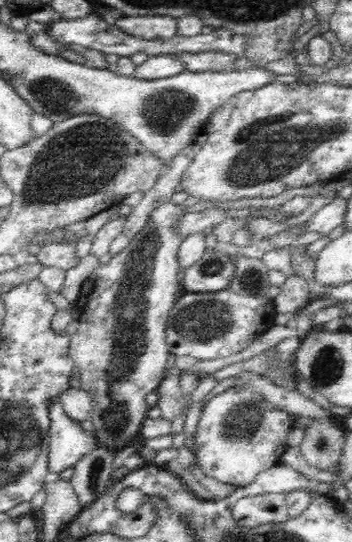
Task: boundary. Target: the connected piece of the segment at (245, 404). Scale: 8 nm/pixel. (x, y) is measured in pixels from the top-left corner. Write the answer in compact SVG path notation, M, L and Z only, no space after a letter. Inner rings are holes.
M250 384L242 386L232 386L212 396L199 415L196 432L194 432L194 454L196 454L197 464L209 475L224 483L233 485L247 485L256 478L258 473L263 473L276 464L280 456L288 449L288 434L297 432L304 426L304 420L294 412L288 412L280 408L278 404L266 400L265 392L254 390Z

